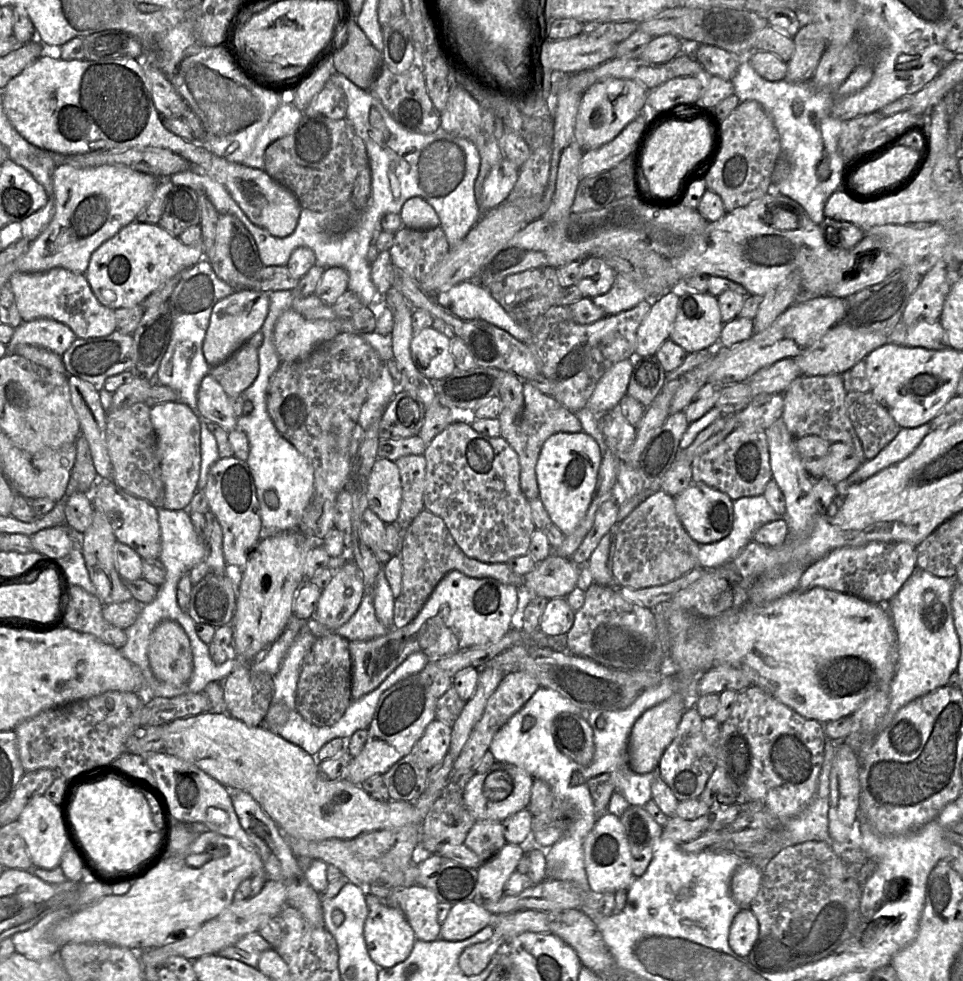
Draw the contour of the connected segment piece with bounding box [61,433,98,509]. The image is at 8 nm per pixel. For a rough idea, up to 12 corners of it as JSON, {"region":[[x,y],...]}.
{"region":[[82,433],[63,509],[71,495],[90,494],[98,479],[88,441]]}

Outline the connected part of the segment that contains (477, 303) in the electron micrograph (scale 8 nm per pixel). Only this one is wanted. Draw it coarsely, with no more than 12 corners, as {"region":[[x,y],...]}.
{"region":[[468,280],[435,295],[464,320],[484,320],[523,343],[520,326],[488,288]]}

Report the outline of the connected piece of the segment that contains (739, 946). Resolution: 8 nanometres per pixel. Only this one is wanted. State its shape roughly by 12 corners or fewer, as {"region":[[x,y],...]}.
{"region":[[750,908],[732,921],[728,943],[747,958],[759,935]]}

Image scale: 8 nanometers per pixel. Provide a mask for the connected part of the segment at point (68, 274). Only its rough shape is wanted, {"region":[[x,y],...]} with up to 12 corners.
{"region":[[14,273],[23,322],[68,326],[77,338],[117,330],[85,274]]}

